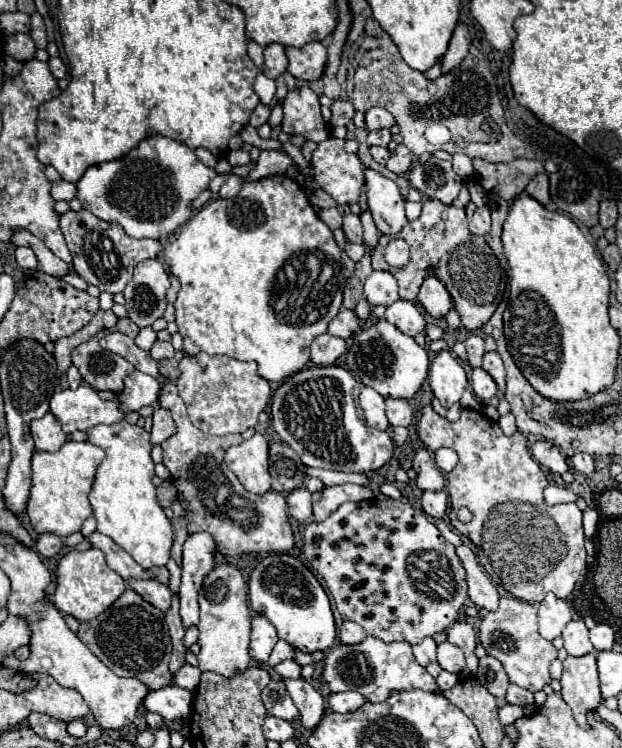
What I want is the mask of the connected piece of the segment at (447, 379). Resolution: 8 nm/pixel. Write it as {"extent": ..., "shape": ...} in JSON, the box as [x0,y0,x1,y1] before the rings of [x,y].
{"extent":[430,350,468,410],"shape":[[[442,350],[430,364],[430,388],[446,410],[460,402],[464,390],[468,388],[464,368],[448,350]]]}

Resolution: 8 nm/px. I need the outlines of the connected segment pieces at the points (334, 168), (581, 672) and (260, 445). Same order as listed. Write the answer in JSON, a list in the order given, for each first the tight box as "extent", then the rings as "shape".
[{"extent":[312,136,364,204],"shape":[[[330,136],[312,154],[316,184],[330,194],[336,204],[356,204],[364,184],[364,166],[358,154],[344,150],[344,140]]]},{"extent":[560,652,602,729],"shape":[[[594,652],[580,658],[568,656],[564,660],[564,672],[560,682],[562,682],[562,696],[572,708],[576,722],[582,728],[588,729],[586,712],[596,710],[598,704],[602,702]]]},{"extent":[224,434,270,494],"shape":[[[254,434],[250,440],[228,448],[224,460],[248,492],[264,494],[270,490],[268,440],[262,434]]]}]

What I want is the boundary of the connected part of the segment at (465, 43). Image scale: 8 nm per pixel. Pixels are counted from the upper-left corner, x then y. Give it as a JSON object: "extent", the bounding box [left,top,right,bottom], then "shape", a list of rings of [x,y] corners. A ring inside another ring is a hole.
{"extent":[442,22,470,72],"shape":[[[458,22],[452,34],[448,52],[444,54],[444,60],[442,60],[442,72],[450,72],[452,68],[456,68],[468,54],[468,46],[470,46],[470,30],[464,22]]]}

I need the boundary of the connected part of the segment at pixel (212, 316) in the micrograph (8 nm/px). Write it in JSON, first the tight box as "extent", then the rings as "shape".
{"extent":[166,176,346,382],"shape":[[[268,176],[258,182],[246,182],[238,196],[234,198],[216,198],[214,202],[206,204],[202,210],[198,210],[178,232],[176,240],[166,246],[166,266],[172,276],[176,276],[182,284],[178,298],[174,302],[176,308],[176,324],[178,332],[184,338],[184,354],[192,356],[198,352],[206,354],[222,354],[230,356],[234,360],[244,362],[256,362],[258,364],[258,376],[262,376],[268,382],[280,382],[300,370],[304,370],[310,362],[310,344],[316,336],[324,334],[330,320],[340,312],[342,306],[342,292],[346,286],[346,278],[342,274],[342,250],[338,248],[332,230],[318,218],[318,214],[312,210],[306,192],[298,182],[282,176]]]}

